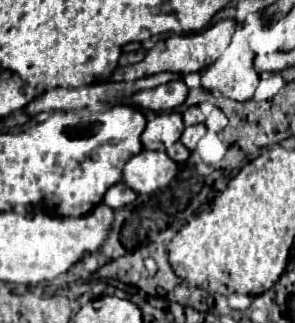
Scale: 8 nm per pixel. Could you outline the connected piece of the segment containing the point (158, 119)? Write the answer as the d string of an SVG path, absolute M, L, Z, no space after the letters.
M176 112L160 114L160 116L154 116L152 120L148 120L148 124L140 136L140 142L146 150L162 150L164 152L174 142L180 140L182 130L184 130L184 124L182 124L180 114L176 114Z

